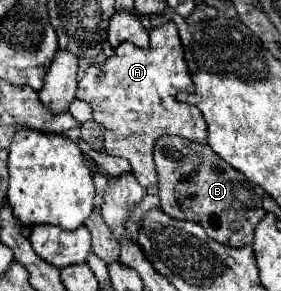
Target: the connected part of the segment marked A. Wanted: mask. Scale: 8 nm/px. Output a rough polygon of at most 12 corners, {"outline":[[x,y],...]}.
{"outline":[[150,27],[92,63],[76,95],[106,153],[158,185],[152,149],[174,133],[206,143],[178,29]]}

